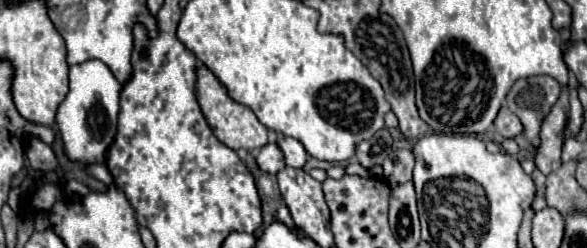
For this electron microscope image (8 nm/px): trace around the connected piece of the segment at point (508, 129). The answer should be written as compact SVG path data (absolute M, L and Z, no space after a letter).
M503 106L495 118L495 130L505 138L515 138L523 132L523 124L507 106Z

